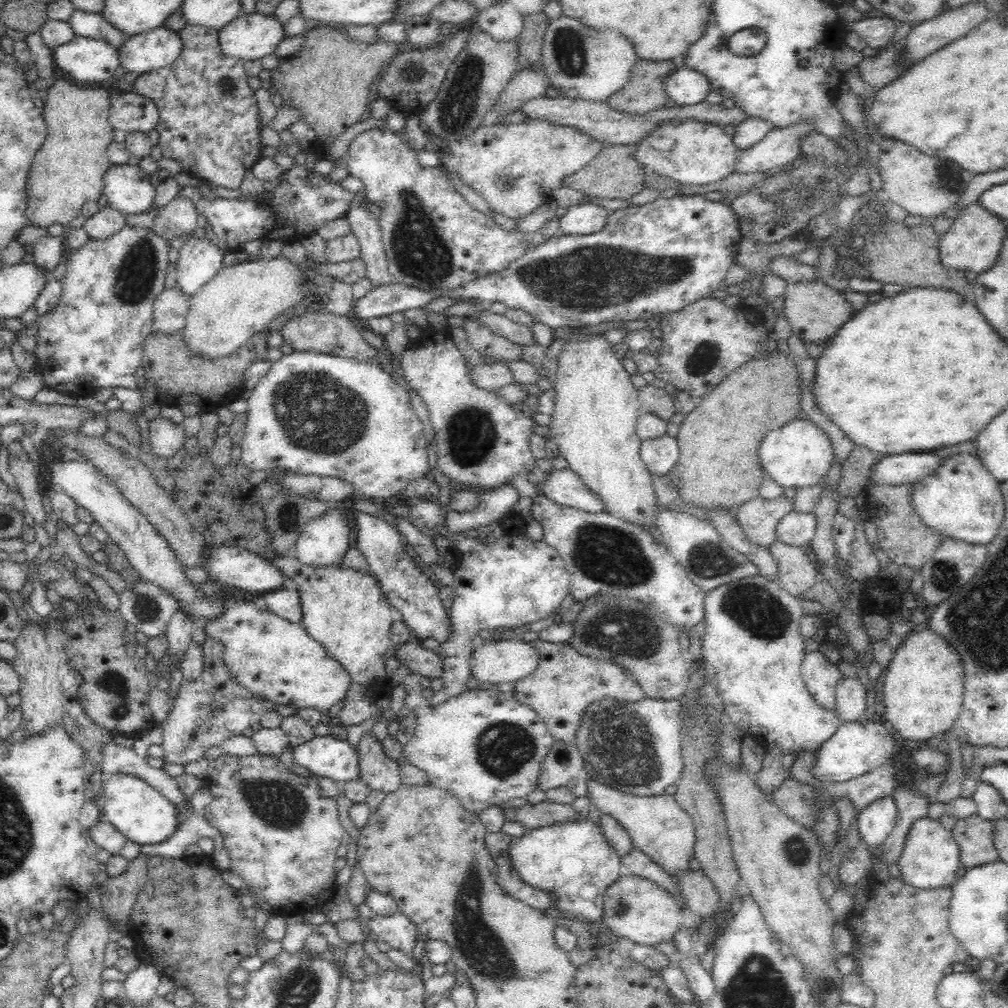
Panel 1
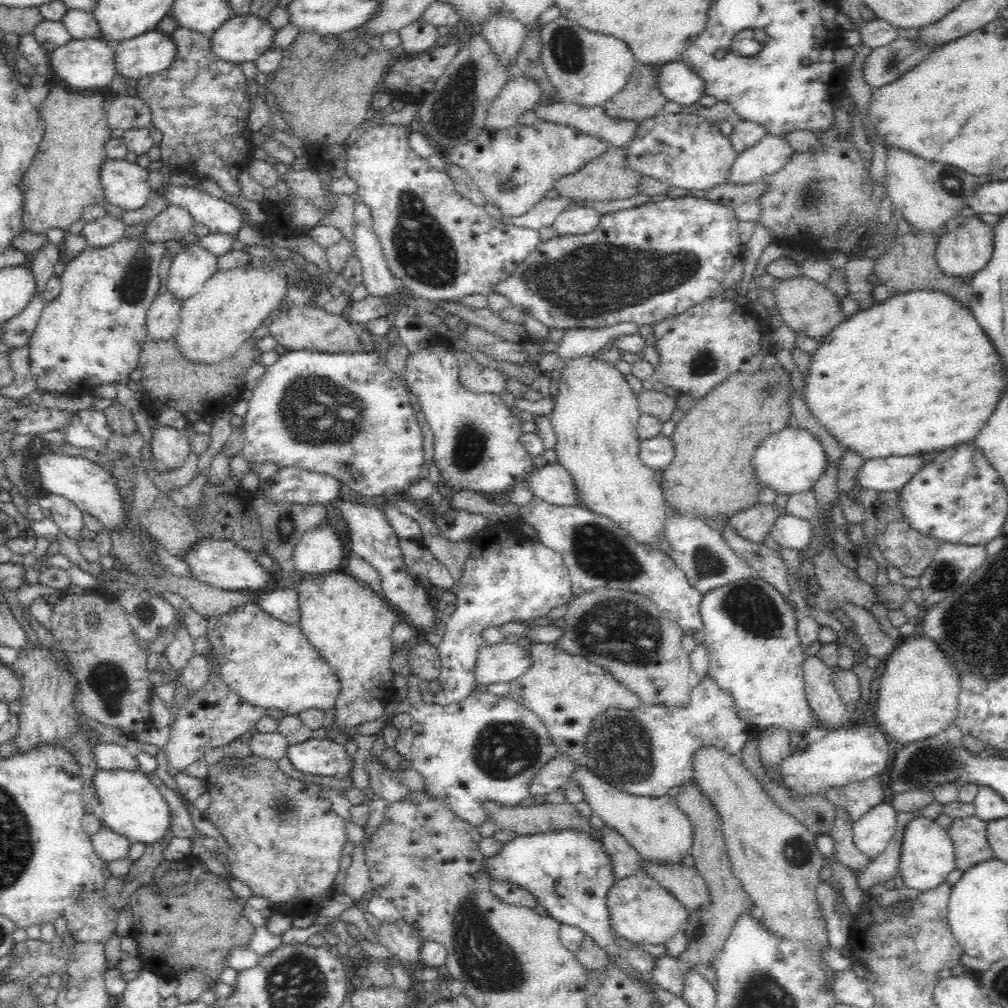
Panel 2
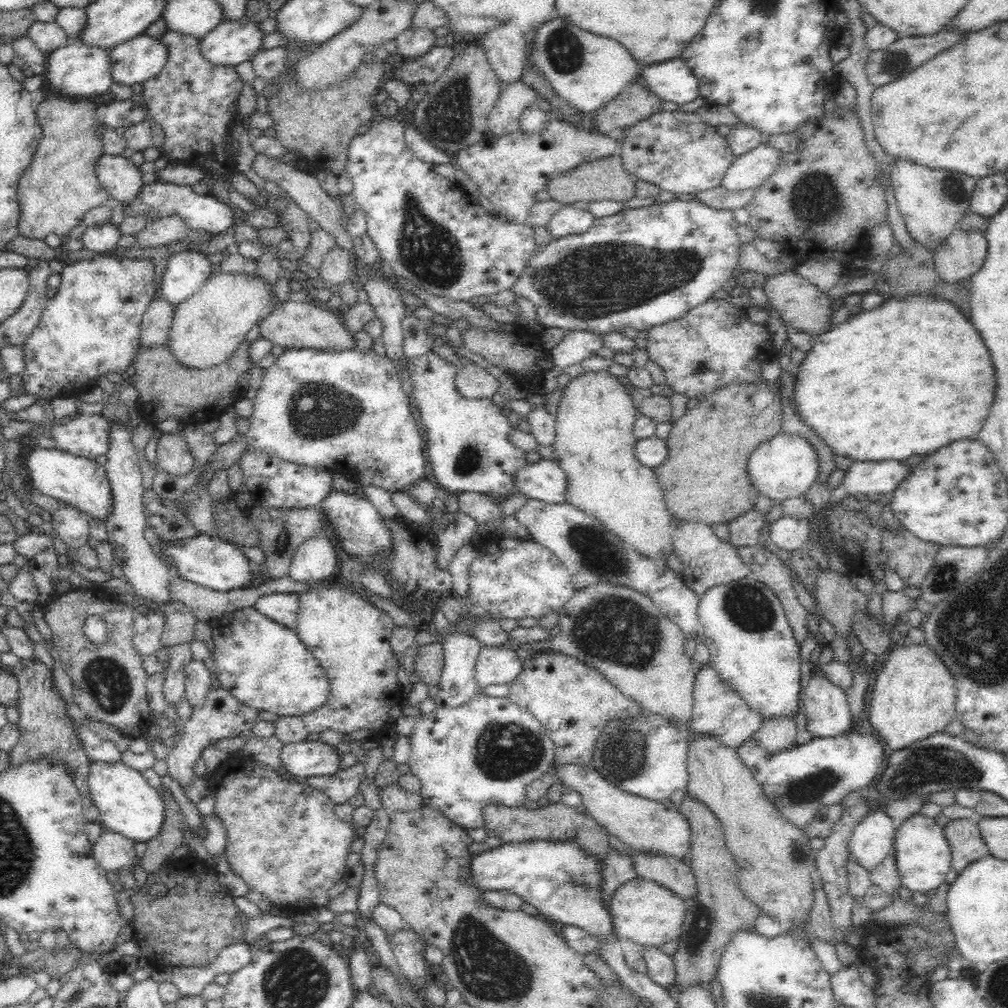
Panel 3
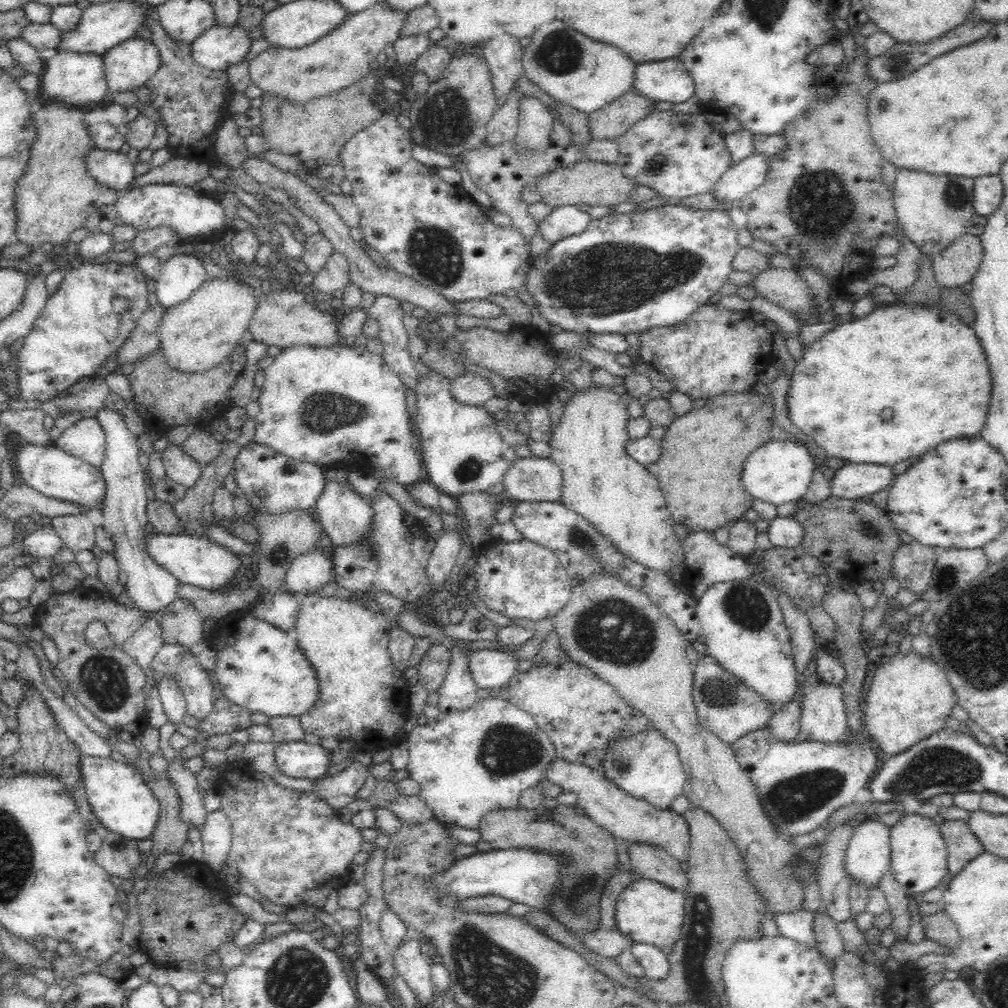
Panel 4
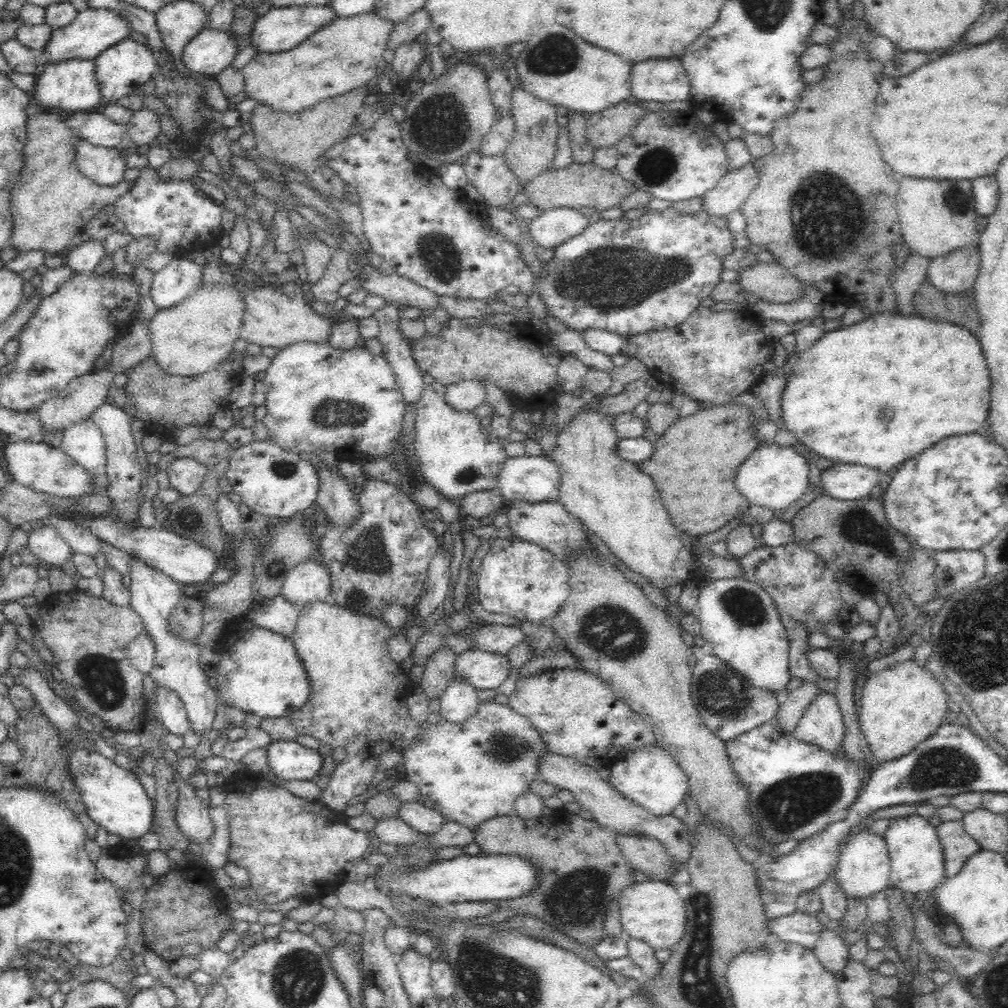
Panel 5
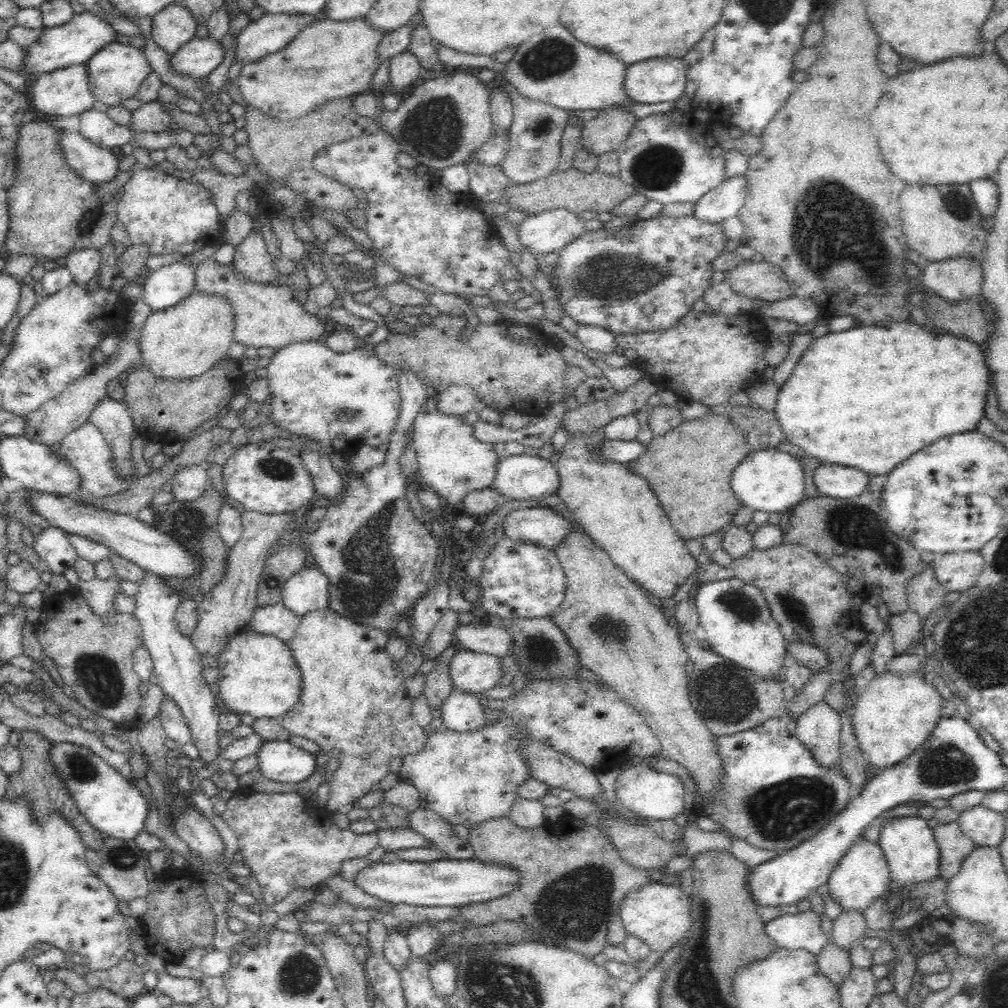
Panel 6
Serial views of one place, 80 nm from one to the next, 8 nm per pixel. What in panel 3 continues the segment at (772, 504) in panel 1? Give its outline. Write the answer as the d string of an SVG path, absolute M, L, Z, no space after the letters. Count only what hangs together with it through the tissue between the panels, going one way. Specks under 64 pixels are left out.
M754 508L731 520L729 525L729 543L734 548L757 548L760 530L765 524L765 514Z

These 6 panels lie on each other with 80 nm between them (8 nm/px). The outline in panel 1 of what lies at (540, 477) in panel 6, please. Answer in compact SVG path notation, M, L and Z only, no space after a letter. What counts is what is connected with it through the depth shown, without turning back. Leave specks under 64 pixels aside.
M568 468L546 473L538 494L560 506L577 508L586 512L604 512L600 497L584 487L582 480Z

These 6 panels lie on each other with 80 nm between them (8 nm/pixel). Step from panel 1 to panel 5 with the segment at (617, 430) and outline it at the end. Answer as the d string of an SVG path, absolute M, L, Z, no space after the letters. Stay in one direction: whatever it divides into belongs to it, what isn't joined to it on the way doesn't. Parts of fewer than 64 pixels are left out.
M580 410L575 416L572 418L571 422L568 424L568 428L562 429L561 433L557 436L557 444L554 447L552 452L551 459L558 467L558 471L561 477L561 484L558 494L558 501L562 503L562 506L572 515L574 518L580 521L580 524L585 524L586 530L590 530L592 534L596 534L600 540L608 546L610 552L614 554L614 556L618 557L623 563L624 566L630 568L630 570L637 572L640 576L643 576L648 582L652 583L653 586L658 588L661 592L665 589L670 588L670 586L675 586L678 584L684 584L693 574L693 570L695 567L693 553L688 548L684 547L682 543L682 539L680 539L679 530L672 524L672 519L666 510L666 507L663 505L662 497L660 497L660 493L656 489L656 486L653 484L653 479L644 472L641 472L638 468L637 463L630 462L628 460L624 460L618 455L616 455L616 444L618 444L618 440L621 438L616 435L616 431L614 431L614 422L615 418L610 416L607 418L603 416L603 414L599 414L599 412L585 412L585 410Z

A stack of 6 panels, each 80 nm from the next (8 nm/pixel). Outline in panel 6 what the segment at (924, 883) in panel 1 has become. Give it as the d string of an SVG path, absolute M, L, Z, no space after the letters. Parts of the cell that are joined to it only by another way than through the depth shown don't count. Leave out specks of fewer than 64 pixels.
M917 815L890 820L883 818L882 821L883 826L876 844L880 846L888 862L892 882L896 882L897 887L910 887L915 883L937 878L940 852L933 836L933 830L928 827L927 820L923 820Z

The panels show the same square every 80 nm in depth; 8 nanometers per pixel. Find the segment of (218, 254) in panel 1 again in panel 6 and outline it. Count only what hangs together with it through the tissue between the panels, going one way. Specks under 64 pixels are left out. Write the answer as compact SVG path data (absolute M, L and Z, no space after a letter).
M174 262L150 272L141 282L141 299L153 311L176 306L194 289L195 266Z

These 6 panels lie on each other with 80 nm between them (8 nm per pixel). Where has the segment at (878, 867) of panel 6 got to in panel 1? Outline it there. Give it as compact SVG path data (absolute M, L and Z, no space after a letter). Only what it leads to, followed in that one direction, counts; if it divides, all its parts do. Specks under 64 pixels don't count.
M891 795L884 796L858 812L854 828L861 842L870 848L880 848L896 827L898 809Z

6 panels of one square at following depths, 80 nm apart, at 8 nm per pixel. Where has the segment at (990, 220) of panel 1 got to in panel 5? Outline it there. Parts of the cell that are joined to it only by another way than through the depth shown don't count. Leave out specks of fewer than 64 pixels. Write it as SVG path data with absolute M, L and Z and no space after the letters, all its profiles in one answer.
M962 247L949 252L946 256L929 259L926 280L938 291L972 294L980 263L978 248Z

